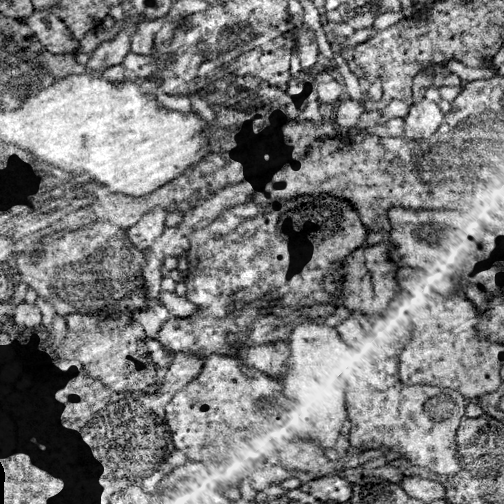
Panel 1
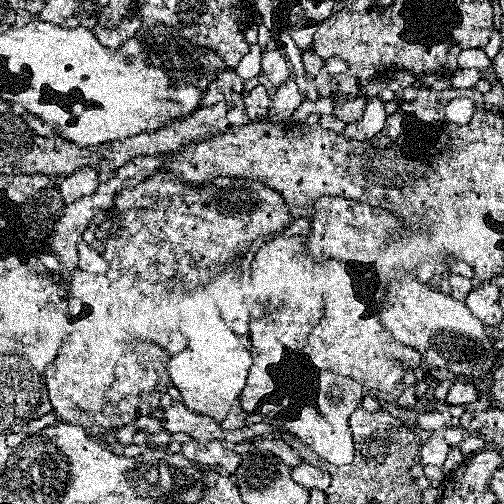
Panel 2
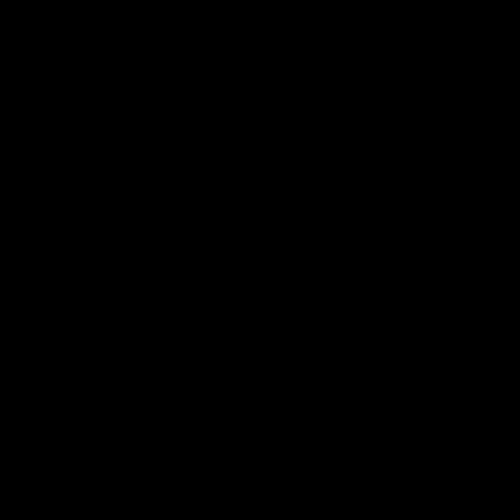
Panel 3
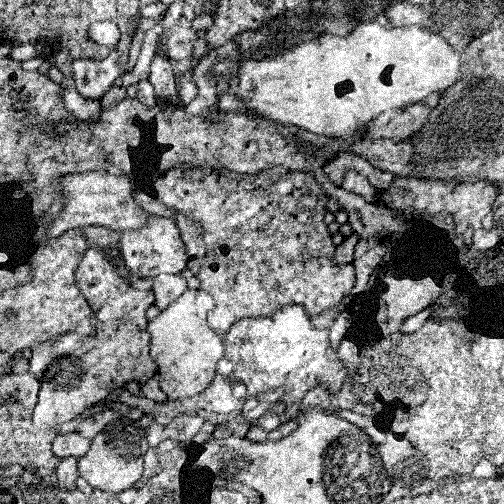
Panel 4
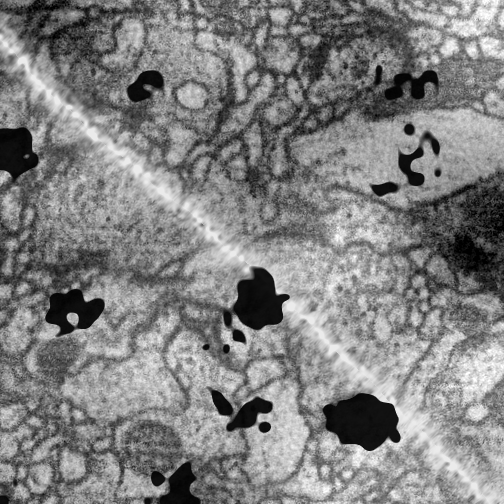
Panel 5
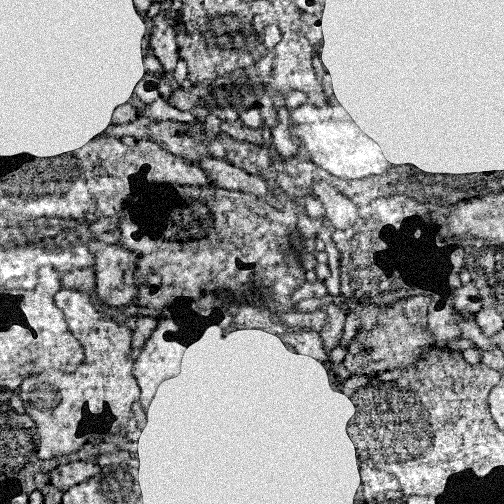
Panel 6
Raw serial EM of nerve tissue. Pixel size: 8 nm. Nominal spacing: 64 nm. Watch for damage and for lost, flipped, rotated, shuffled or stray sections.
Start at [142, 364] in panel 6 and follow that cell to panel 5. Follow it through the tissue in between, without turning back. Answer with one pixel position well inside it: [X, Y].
[276, 430]

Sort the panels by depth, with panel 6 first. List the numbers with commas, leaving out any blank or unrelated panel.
6, 1, 2, 4, 5

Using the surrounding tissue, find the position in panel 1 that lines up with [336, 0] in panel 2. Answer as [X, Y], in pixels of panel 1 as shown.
[373, 10]

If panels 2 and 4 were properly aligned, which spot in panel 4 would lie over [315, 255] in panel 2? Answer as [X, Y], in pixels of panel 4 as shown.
[116, 226]

